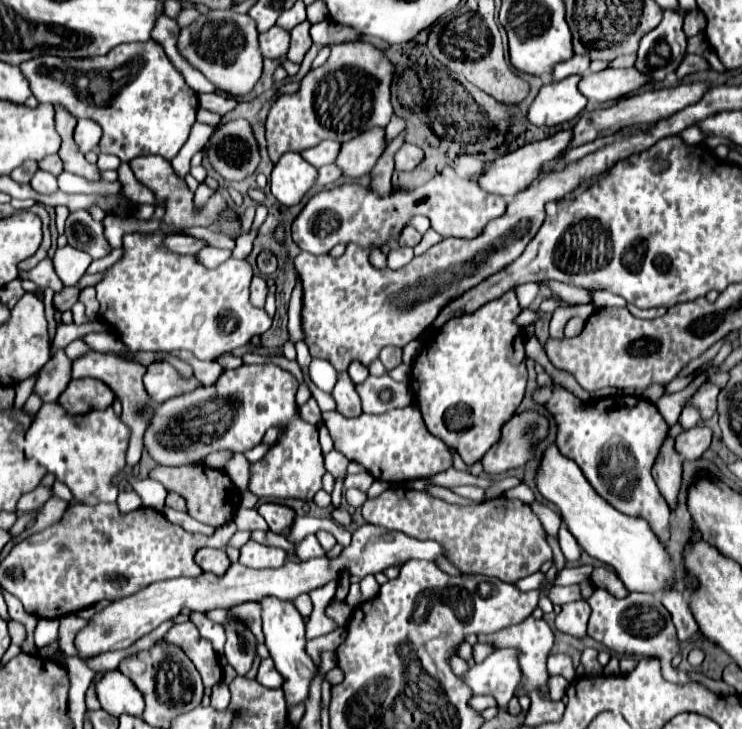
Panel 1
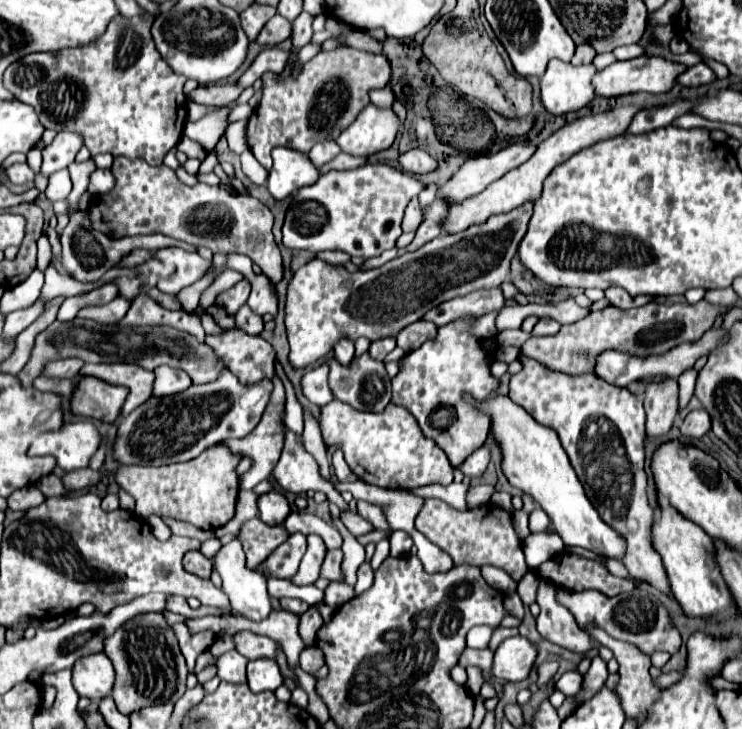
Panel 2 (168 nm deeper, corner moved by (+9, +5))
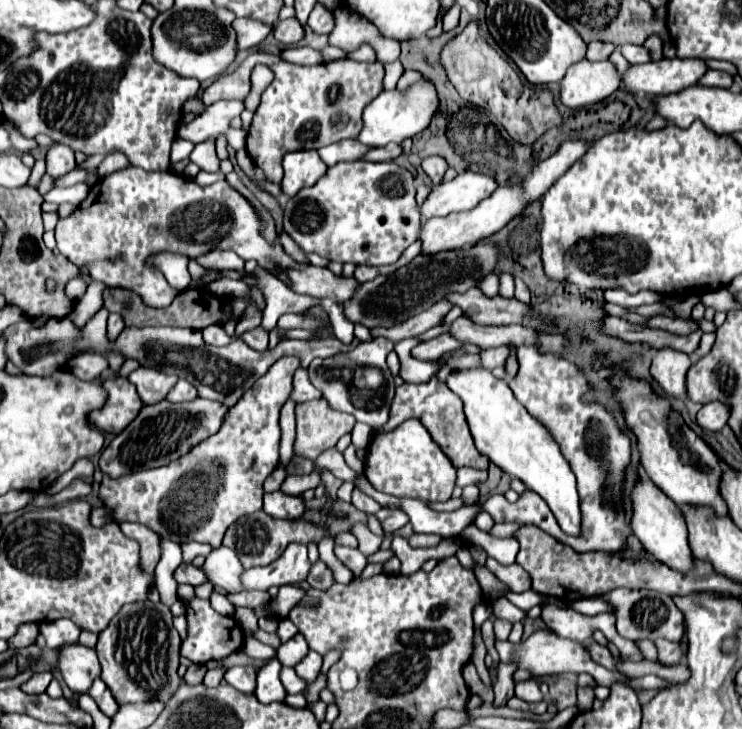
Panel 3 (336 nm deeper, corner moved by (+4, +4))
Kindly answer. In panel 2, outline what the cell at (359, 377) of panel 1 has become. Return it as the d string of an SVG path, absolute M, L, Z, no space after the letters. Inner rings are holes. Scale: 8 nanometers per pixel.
M343 339L335 345L333 349L333 357L341 363L341 365L349 365L355 357L355 349L353 349L353 343L349 339Z

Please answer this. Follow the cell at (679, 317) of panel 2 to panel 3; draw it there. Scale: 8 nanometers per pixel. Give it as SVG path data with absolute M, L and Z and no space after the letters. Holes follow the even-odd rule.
M652 316L648 326L662 328L662 330L668 330L668 332L674 332L674 334L688 334L688 332L698 328L690 320L674 320L674 318L668 318L668 316Z

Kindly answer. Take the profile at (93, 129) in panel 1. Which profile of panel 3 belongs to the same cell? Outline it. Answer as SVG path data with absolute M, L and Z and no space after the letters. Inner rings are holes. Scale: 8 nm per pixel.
M52 144L46 154L46 172L54 178L60 178L76 168L74 150L64 144Z

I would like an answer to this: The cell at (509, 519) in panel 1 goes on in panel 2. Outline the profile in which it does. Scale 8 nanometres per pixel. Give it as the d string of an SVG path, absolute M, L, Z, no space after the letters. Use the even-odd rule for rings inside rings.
M425 499L415 527L437 547L441 547L451 559L453 565L493 565L505 569L515 581L519 581L527 573L527 563L523 555L523 541L513 527L513 515L503 507L493 503L485 503L475 509L459 511L441 499Z

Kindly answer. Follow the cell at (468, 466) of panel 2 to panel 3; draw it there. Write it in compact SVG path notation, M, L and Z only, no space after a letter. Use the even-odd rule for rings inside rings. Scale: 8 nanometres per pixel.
M460 468L458 470L456 486L464 488L468 484L480 484L480 482L486 482L486 472L484 470L474 470L474 468Z

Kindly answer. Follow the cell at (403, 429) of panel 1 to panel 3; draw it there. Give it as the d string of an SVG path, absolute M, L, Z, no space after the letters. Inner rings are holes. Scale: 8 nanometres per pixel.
M416 418L402 422L392 432L376 432L368 448L364 474L378 492L418 498L424 502L446 502L452 496L456 482L456 468Z

